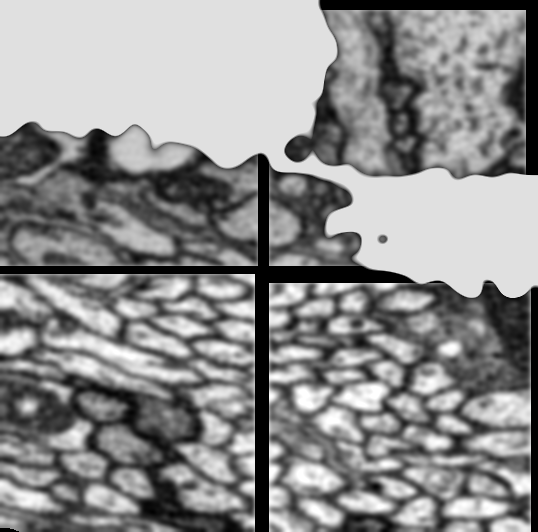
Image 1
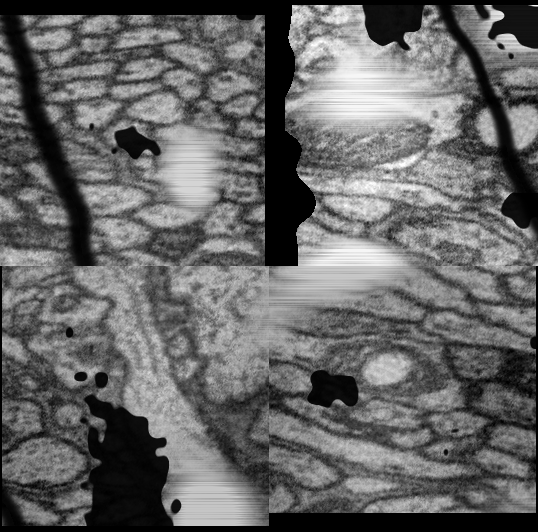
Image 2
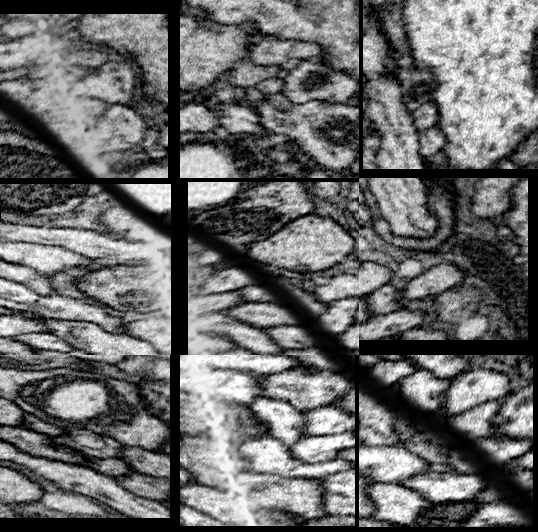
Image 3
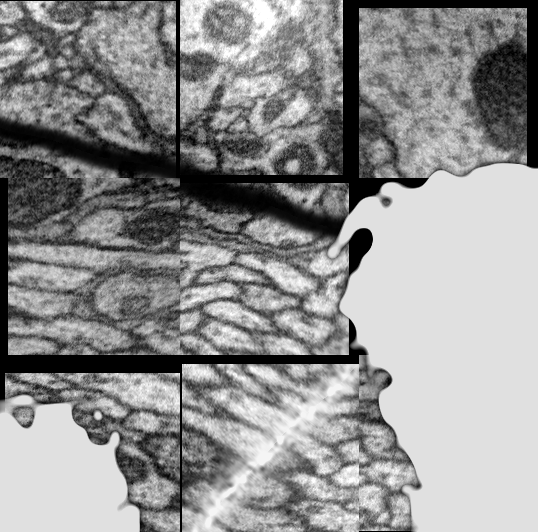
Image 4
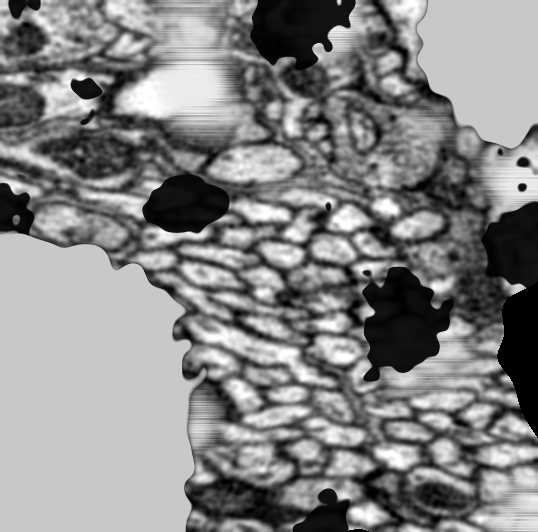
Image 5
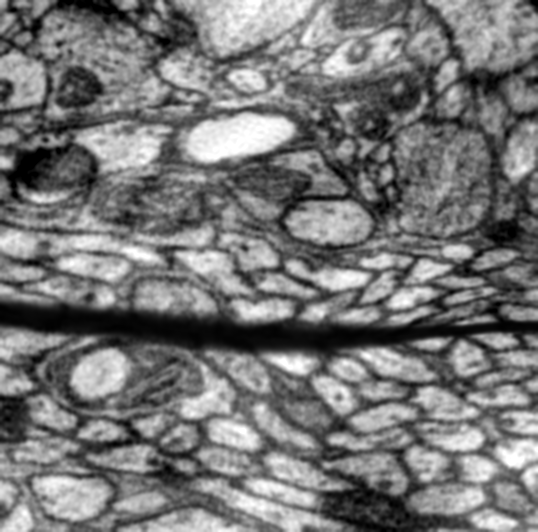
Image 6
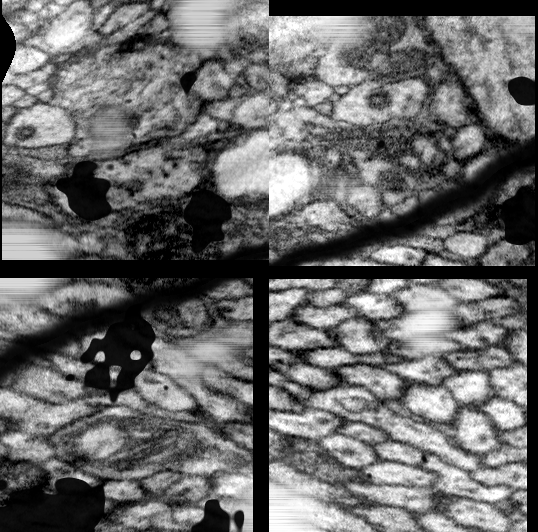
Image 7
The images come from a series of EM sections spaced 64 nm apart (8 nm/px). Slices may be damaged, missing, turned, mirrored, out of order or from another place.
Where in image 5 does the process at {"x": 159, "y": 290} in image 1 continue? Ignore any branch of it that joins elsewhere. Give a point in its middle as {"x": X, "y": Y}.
{"x": 165, "y": 237}

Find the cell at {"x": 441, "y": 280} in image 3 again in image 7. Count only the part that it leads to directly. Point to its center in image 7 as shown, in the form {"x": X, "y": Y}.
{"x": 513, "y": 252}

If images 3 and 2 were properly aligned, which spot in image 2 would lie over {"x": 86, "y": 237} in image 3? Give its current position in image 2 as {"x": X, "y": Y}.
{"x": 426, "y": 191}

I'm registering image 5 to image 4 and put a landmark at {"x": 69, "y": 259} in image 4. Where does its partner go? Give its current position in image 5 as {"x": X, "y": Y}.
{"x": 12, "y": 169}

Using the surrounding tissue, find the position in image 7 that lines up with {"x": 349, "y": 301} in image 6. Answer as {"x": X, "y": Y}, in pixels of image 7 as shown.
{"x": 351, "y": 287}

